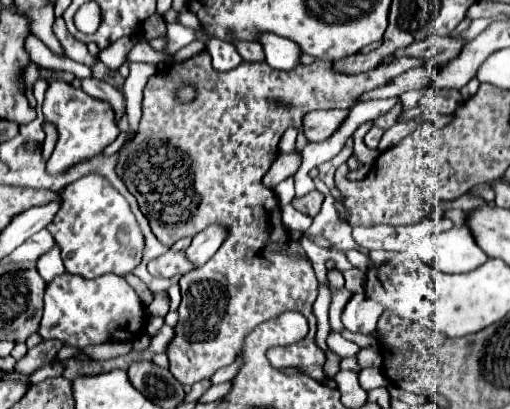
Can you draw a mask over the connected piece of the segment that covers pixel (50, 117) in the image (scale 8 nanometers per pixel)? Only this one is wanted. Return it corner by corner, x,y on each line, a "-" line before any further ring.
55,80
49,84
43,102
43,116
45,122
55,124
59,132
59,140
47,162
47,172
51,174
59,174
81,160
101,154
103,148
119,136
119,128
115,126
115,120
111,120
111,110
107,108
107,104
91,100
91,96
87,96
83,90
73,88
65,80

